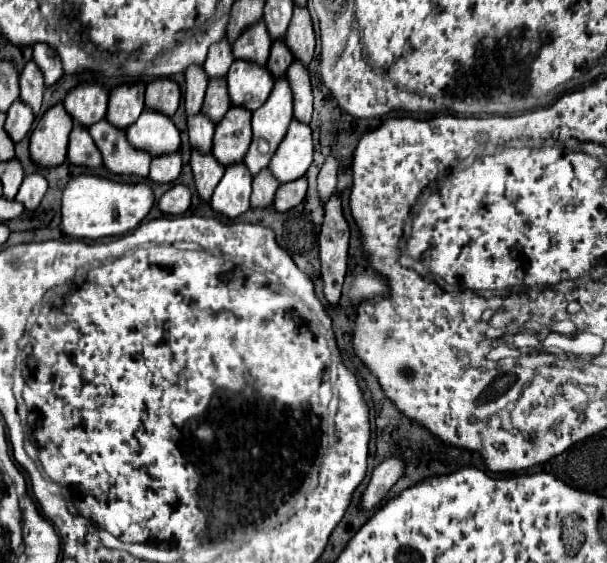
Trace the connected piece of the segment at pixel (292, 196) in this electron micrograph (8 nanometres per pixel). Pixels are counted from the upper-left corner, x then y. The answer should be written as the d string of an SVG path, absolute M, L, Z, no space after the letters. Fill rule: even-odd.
M299 178L291 184L279 186L279 190L275 194L275 202L273 202L275 212L289 212L297 204L301 204L303 198L305 198L305 190L307 190L307 180L305 178Z

